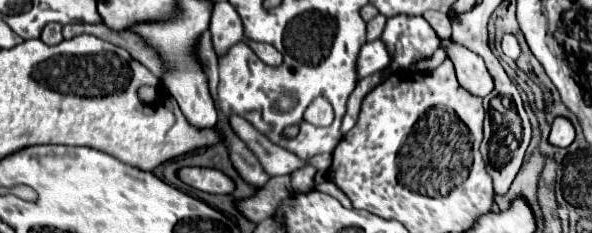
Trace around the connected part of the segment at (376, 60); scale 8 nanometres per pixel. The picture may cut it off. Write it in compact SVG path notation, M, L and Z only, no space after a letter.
M381 40L367 42L361 46L359 58L357 58L357 78L361 80L363 76L371 76L375 72L381 72L383 68L389 66L389 52Z

